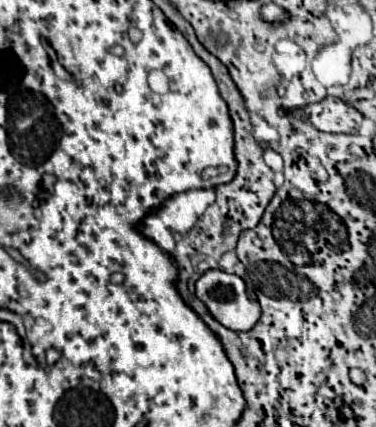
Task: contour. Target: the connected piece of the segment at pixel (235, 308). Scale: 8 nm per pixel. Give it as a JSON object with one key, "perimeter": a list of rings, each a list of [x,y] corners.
{"perimeter":[[[208,270],[204,272],[198,282],[196,282],[196,296],[206,304],[208,312],[226,328],[234,330],[234,332],[244,332],[250,330],[258,318],[260,318],[260,306],[258,300],[252,298],[246,290],[246,284],[242,278],[228,274],[224,270]]]}

